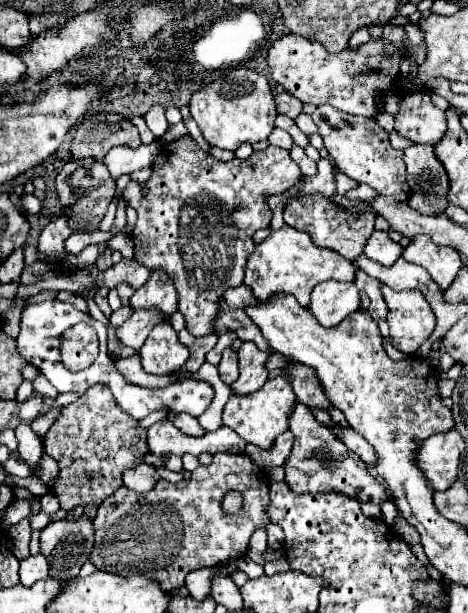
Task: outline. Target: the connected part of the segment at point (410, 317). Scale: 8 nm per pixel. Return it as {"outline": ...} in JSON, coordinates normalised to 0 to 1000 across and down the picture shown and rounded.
{"outline":[[[816,465],[829,498],[829,530],[838,563],[859,576],[885,576],[927,540],[927,511],[897,475],[842,475]]]}

